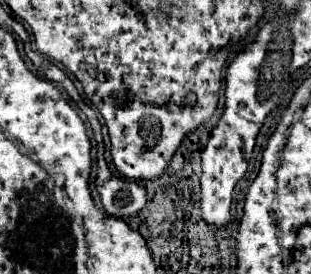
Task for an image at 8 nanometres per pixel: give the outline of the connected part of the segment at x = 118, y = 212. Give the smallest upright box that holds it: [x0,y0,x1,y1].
[80,100,148,217]

